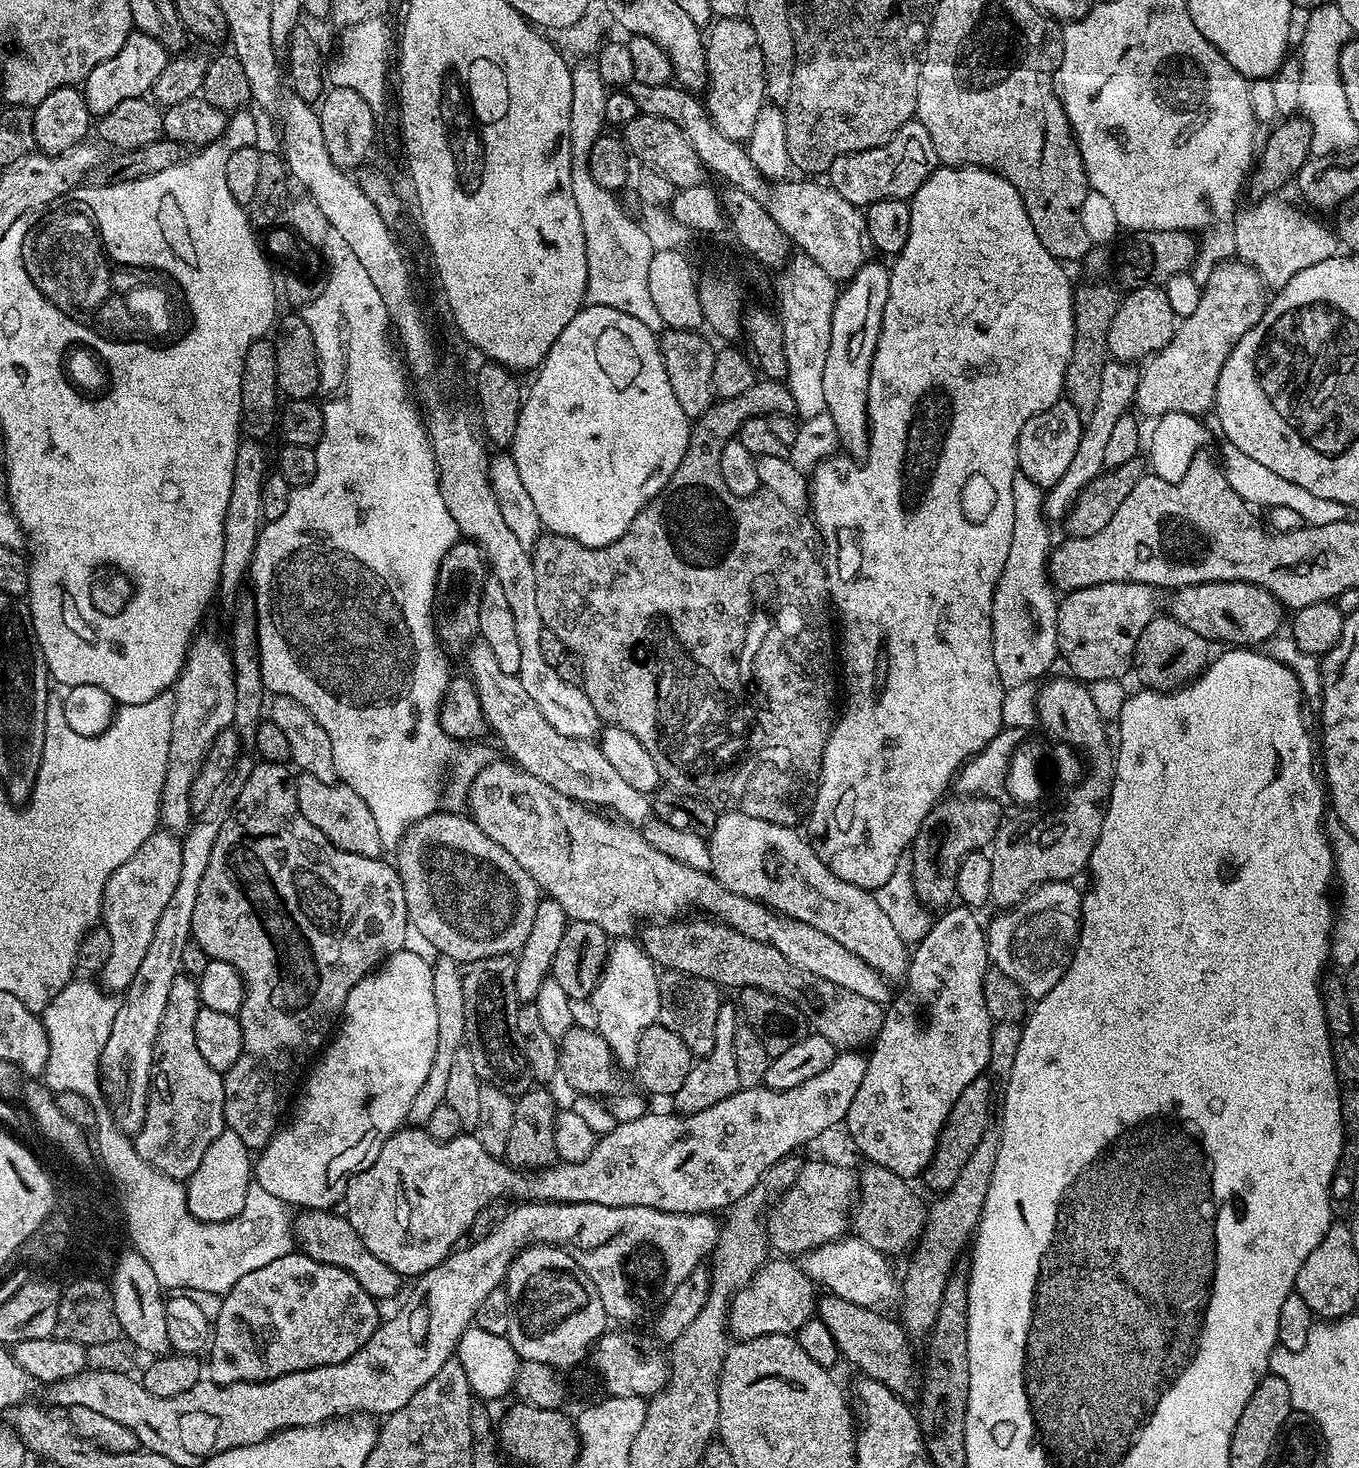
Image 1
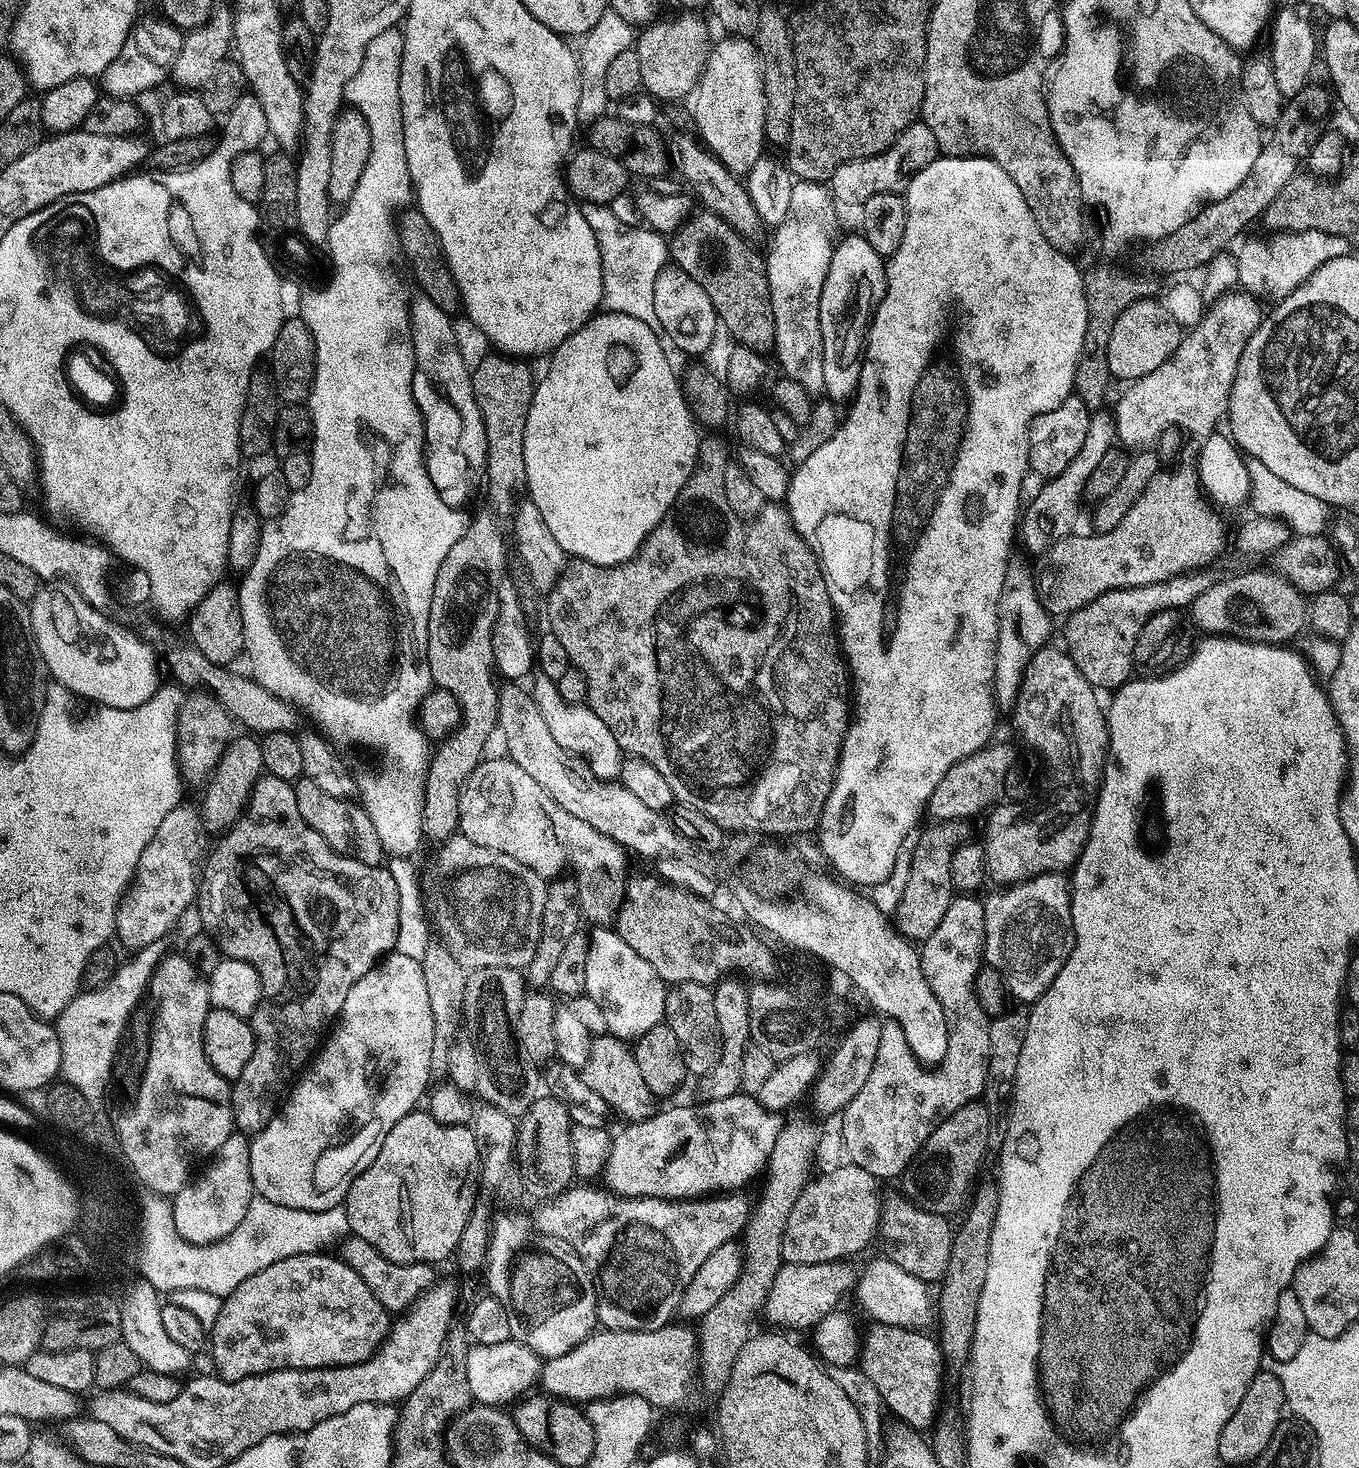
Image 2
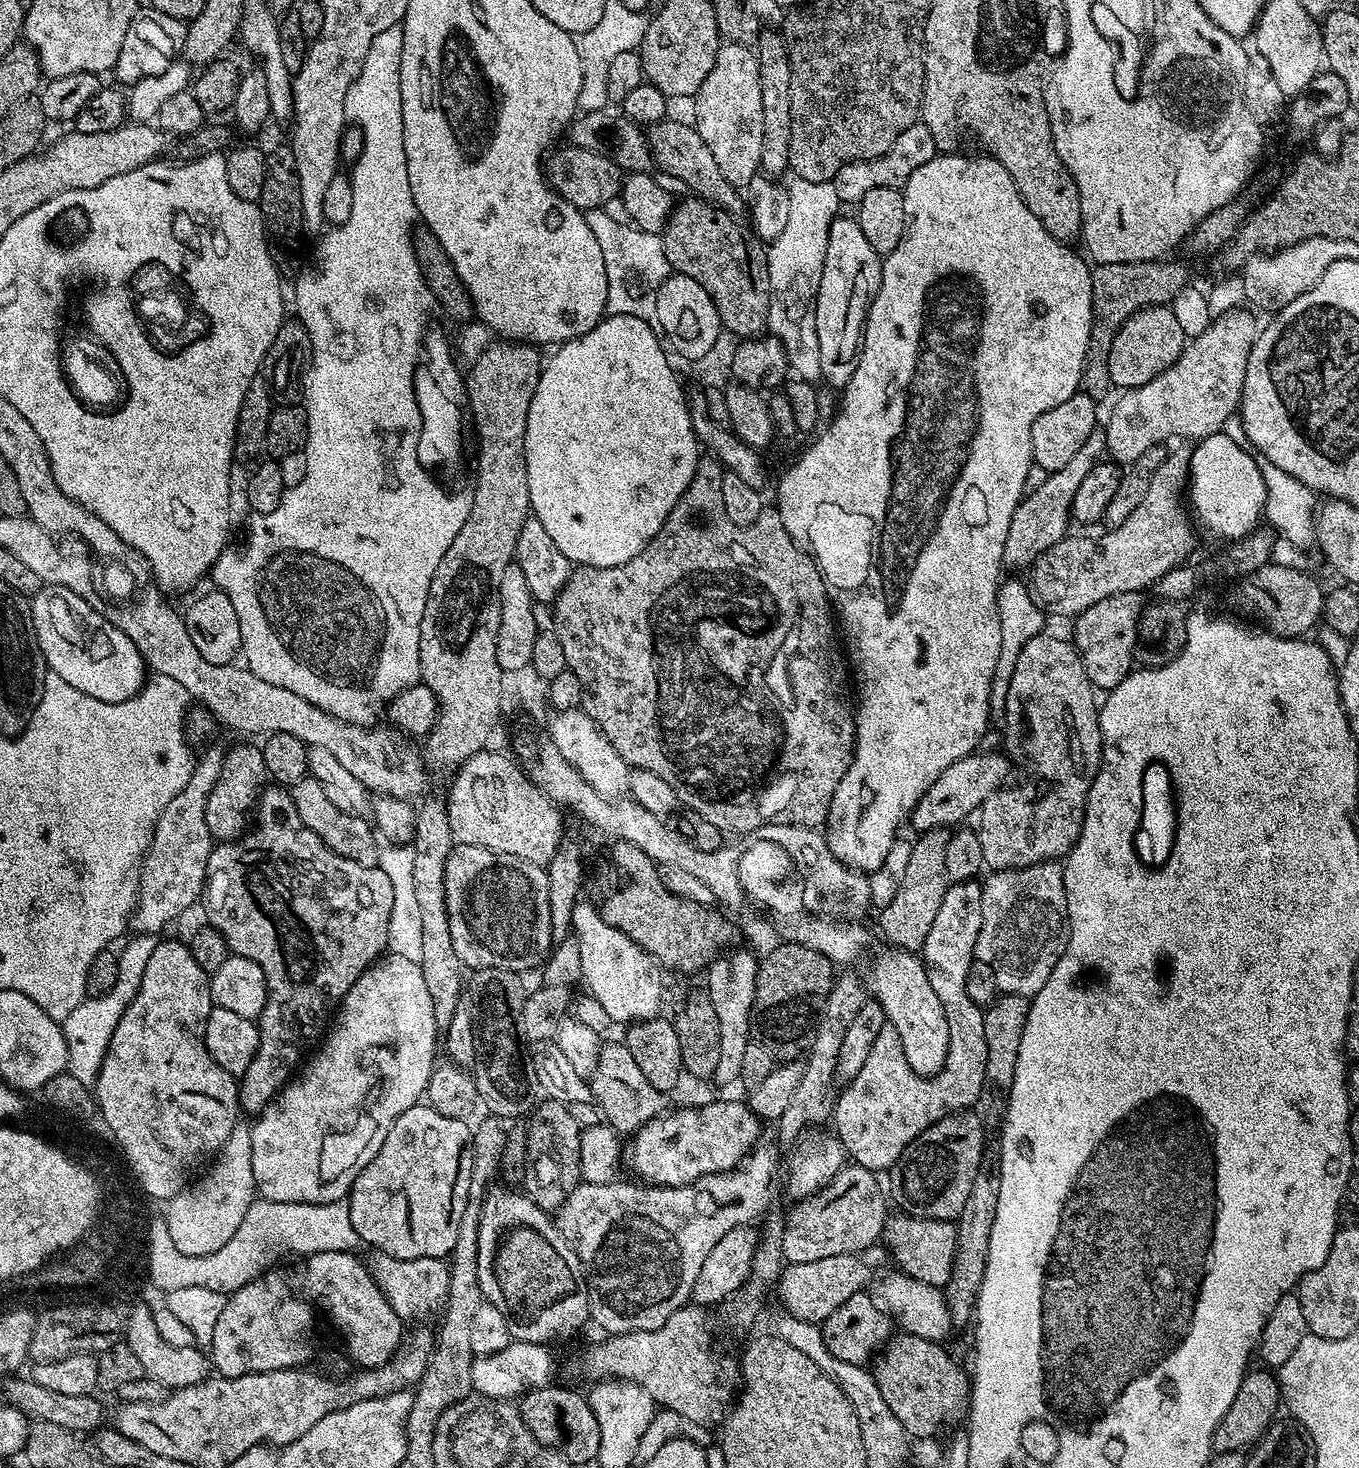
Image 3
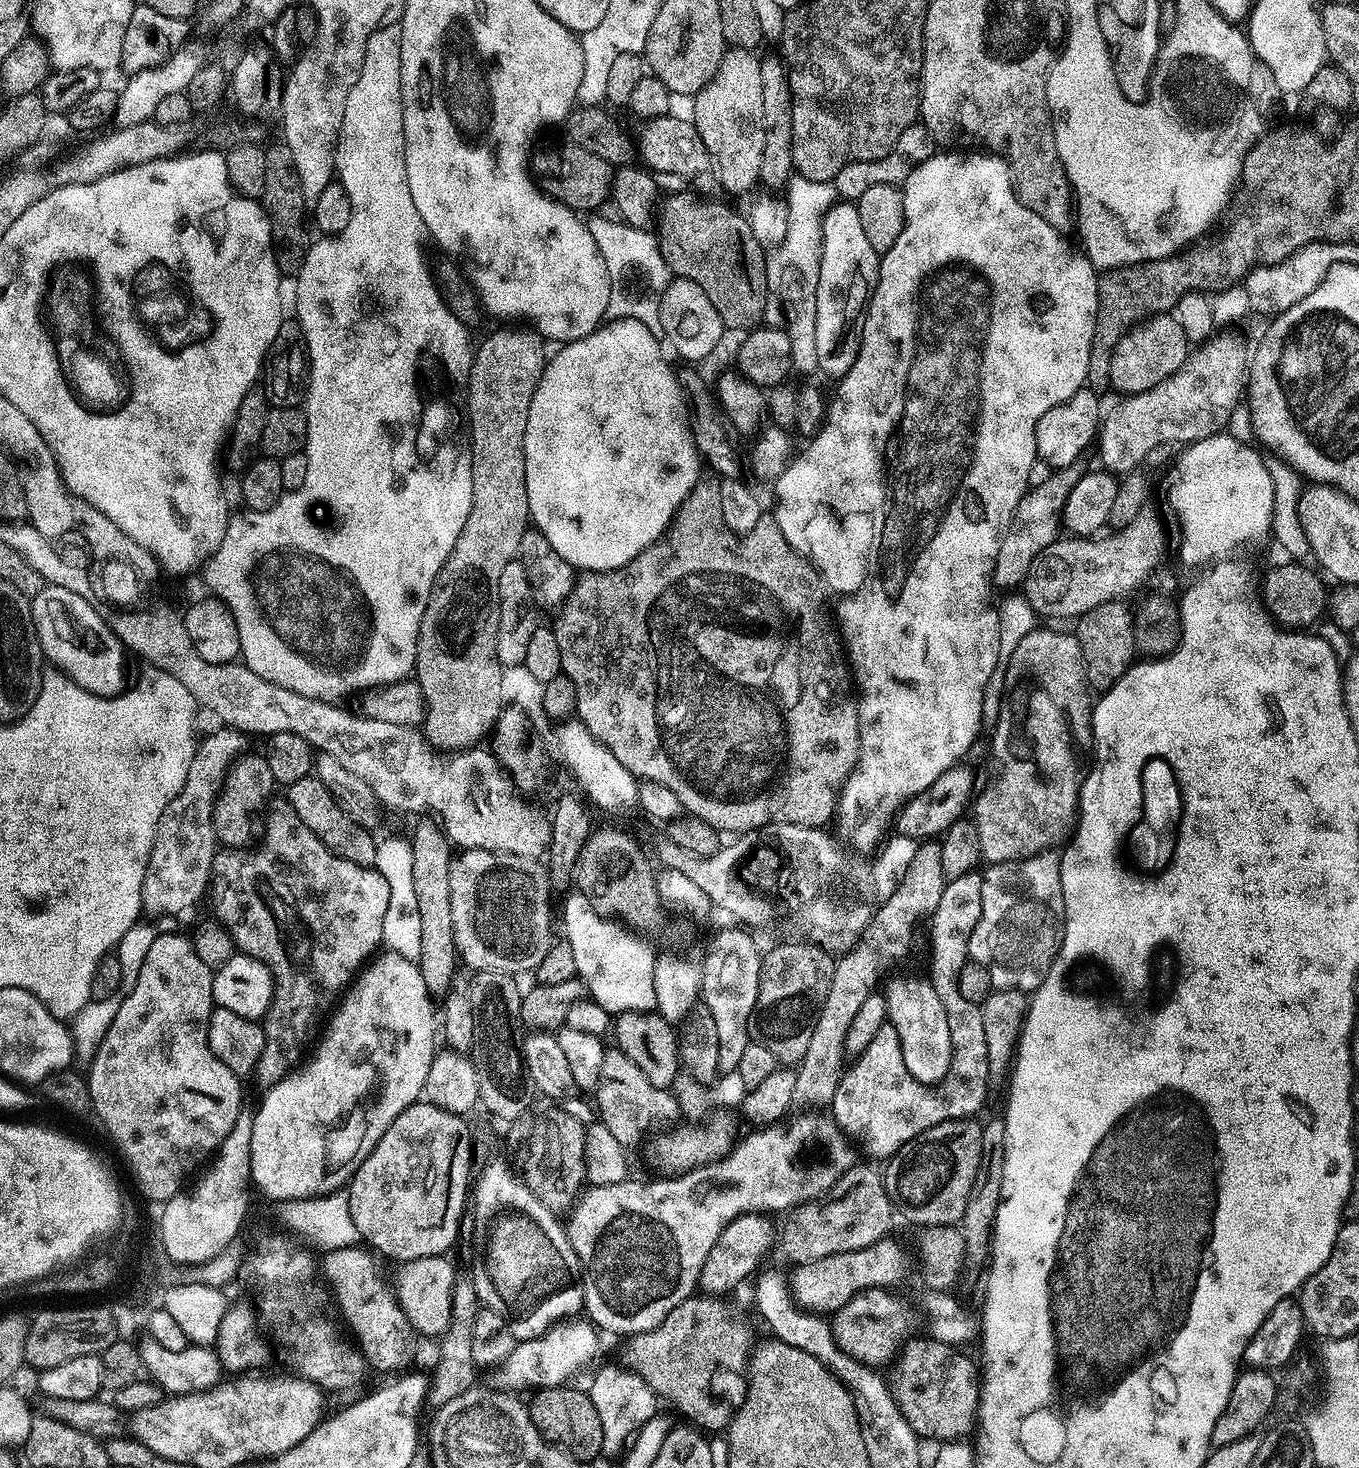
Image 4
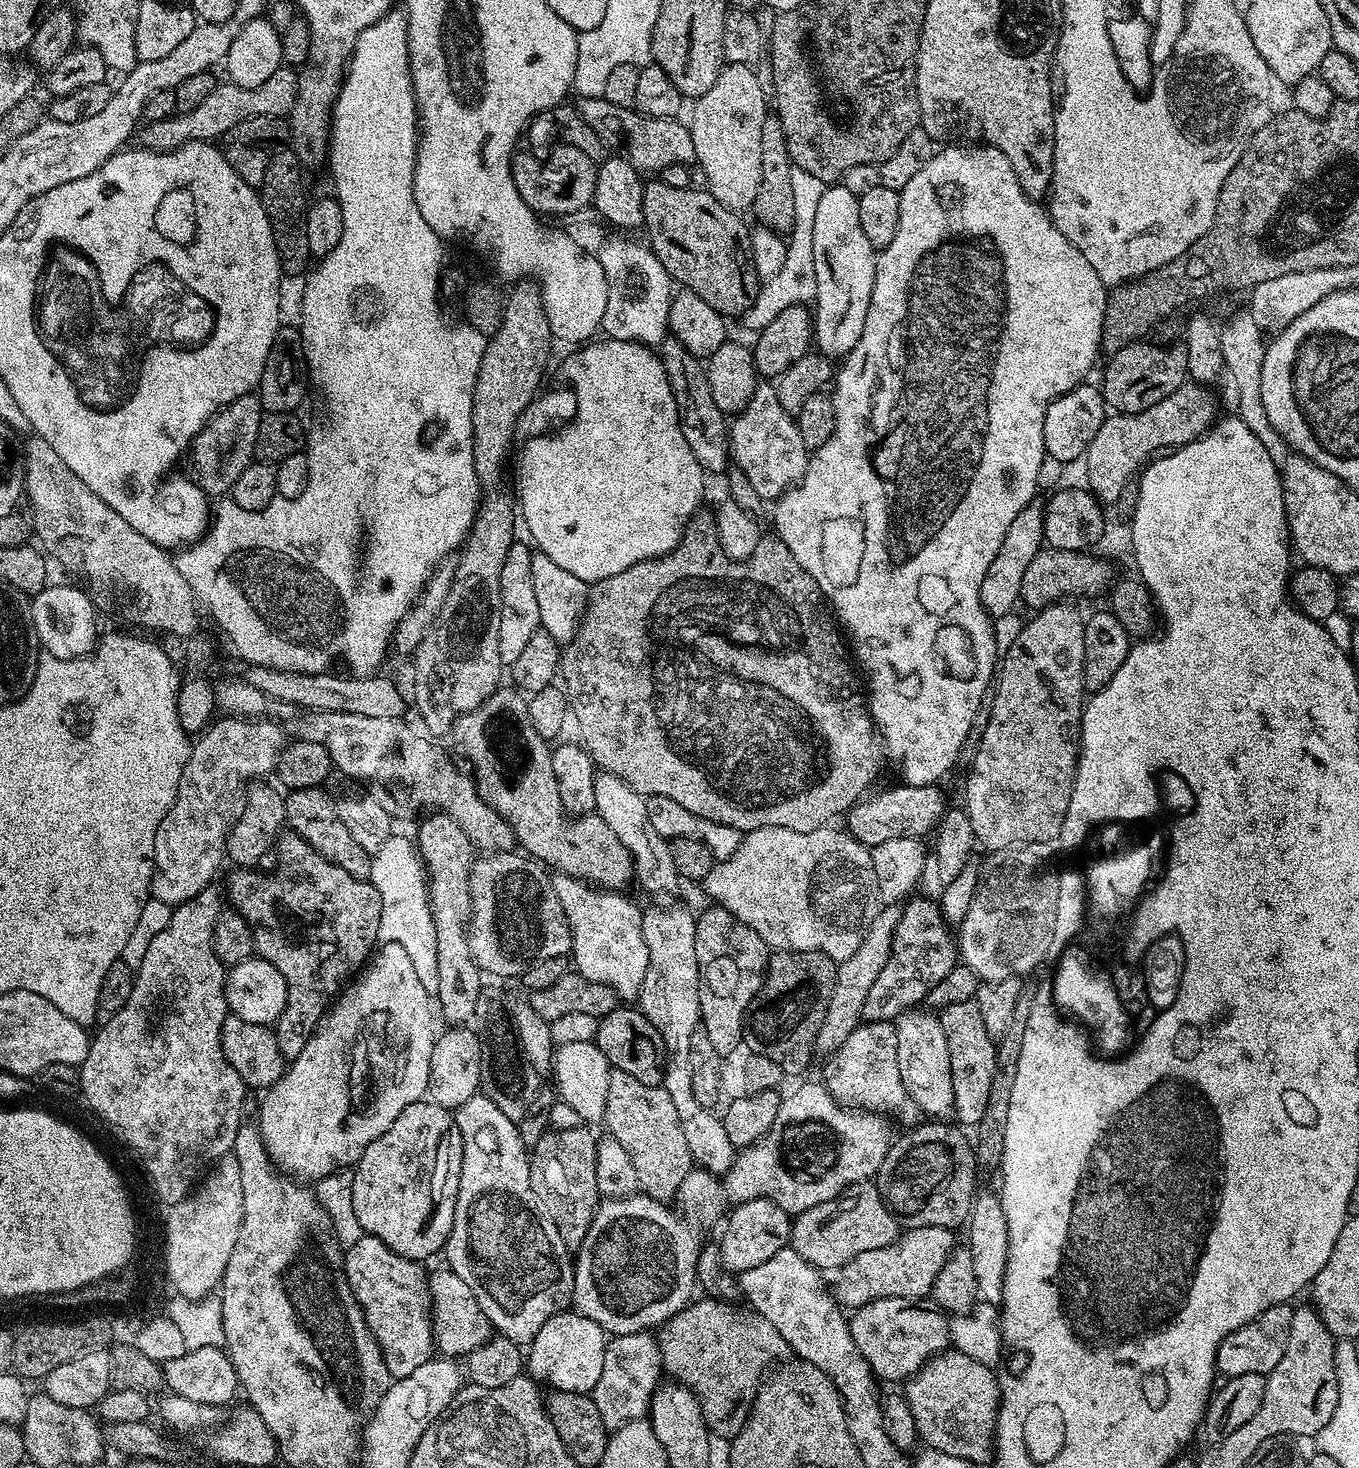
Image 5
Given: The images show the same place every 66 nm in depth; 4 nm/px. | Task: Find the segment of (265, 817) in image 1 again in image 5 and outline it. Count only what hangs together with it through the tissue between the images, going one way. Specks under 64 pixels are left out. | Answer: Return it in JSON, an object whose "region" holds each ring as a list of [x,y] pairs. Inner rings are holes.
{"region":[[[285,831],[279,837],[278,852],[279,848],[280,865],[269,876],[261,870],[232,870],[236,872],[228,876],[226,900],[242,914],[242,918],[246,918],[252,931],[255,955],[270,962],[270,966],[274,966],[274,970],[286,978],[286,1010],[282,1010],[276,1019],[274,1031],[278,1050],[284,1055],[285,1061],[291,1062],[298,1054],[302,1054],[306,1042],[312,1037],[312,1029],[324,1017],[349,977],[371,957],[380,934],[381,902],[371,879],[359,880],[354,874],[342,870],[342,866],[334,866],[334,862],[322,858],[314,846],[307,844],[295,832]]]}

